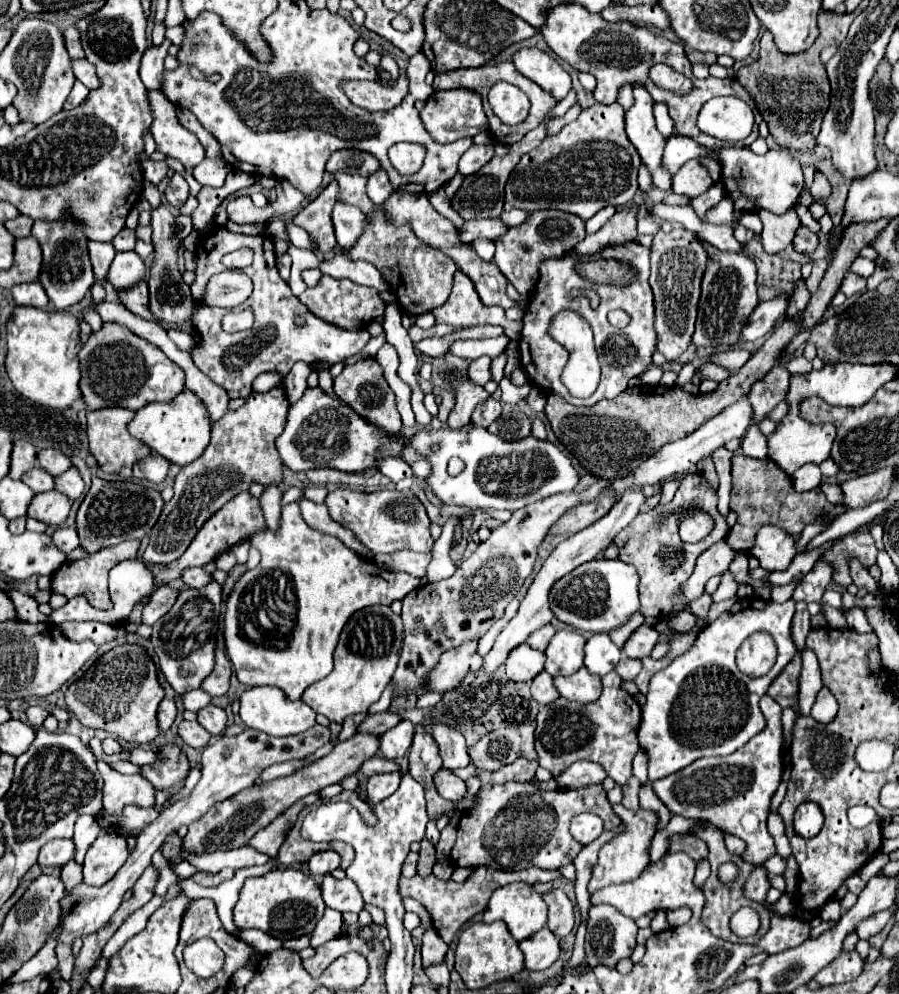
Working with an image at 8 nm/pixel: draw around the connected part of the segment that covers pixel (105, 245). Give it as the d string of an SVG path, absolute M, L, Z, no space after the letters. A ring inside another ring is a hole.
M88 242L88 254L92 260L92 272L96 280L106 280L108 266L112 264L116 250L112 248L112 242Z

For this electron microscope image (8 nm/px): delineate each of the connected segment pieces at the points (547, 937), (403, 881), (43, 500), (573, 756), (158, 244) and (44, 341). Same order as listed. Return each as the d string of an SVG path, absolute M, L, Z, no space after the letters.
M544 926L536 936L520 942L520 950L526 956L528 970L546 970L558 960L558 938Z
M476 868L468 880L464 882L454 882L454 880L440 880L434 874L422 878L422 876L414 876L414 878L400 878L400 894L402 896L410 896L414 900L418 900L430 914L432 918L432 926L436 928L436 932L442 936L442 940L446 944L452 944L452 938L456 936L456 932L470 920L474 918L478 912L482 912L492 896L492 892L500 886L512 884L512 882L526 882L526 884L536 884L536 882L552 882L556 878L562 878L562 874L558 870L542 870L542 868L526 868L526 870L518 870L518 872L506 872L506 870L492 870L492 868Z
M50 490L50 492L36 494L32 498L28 516L36 518L48 526L60 526L68 518L70 508L72 508L72 502L68 500L68 496L64 496L56 490Z
M604 688L602 696L596 702L590 704L578 704L568 702L564 698L558 698L550 706L542 706L536 718L536 740L534 748L538 754L538 764L552 772L552 776L558 776L576 760L590 760L600 764L606 774L620 786L626 784L626 780L632 776L632 758L638 752L638 726L640 726L640 706L634 696L630 696L622 688Z
M160 206L152 210L152 244L154 244L154 262L150 268L148 288L150 288L150 312L154 318L160 318L166 324L180 324L190 322L190 316L194 312L194 302L188 284L182 280L182 272L178 268L178 244L190 234L192 219L188 215L172 214L166 206Z
M16 306L14 316L8 322L6 340L6 370L14 388L22 396L42 406L60 410L70 408L74 400L82 398L78 364L78 352L82 348L82 342L78 318L72 312L48 312L40 308Z

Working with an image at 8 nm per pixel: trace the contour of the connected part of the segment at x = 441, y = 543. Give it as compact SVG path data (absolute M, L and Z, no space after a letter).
M458 516L448 518L448 522L442 528L442 536L436 540L434 548L432 548L432 562L428 564L428 582L440 582L444 578L450 578L456 570L454 562L448 556L448 550L452 546L452 536L454 536L454 526L458 522Z

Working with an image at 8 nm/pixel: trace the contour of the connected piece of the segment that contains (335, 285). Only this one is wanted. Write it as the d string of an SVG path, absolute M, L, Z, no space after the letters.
M322 276L320 282L314 286L314 288L308 288L304 290L300 296L298 296L312 314L316 314L318 318L326 320L326 322L332 322L340 328L364 328L366 324L370 324L376 316L382 316L384 312L384 302L380 300L378 292L374 288L368 288L368 286L360 286L360 284L354 284L352 280L336 280L332 276Z

